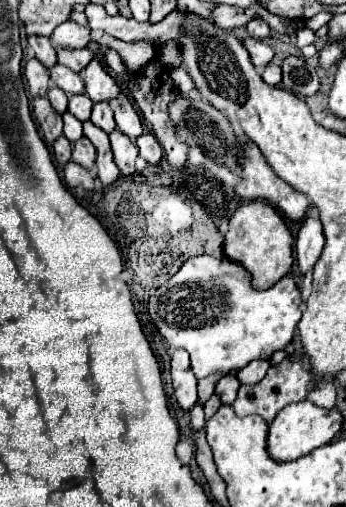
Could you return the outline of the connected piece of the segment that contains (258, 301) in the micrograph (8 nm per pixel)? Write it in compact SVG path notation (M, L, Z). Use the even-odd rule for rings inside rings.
M195 256L189 258L181 270L171 276L169 282L159 286L155 294L149 298L149 316L155 322L159 334L167 340L167 344L177 350L185 348L191 356L191 368L197 378L205 378L213 372L235 372L245 368L249 362L261 358L269 360L275 350L281 350L291 342L297 322L301 320L301 292L295 282L285 276L275 286L267 290L251 288L251 276L239 264L223 258L217 260L213 256Z

